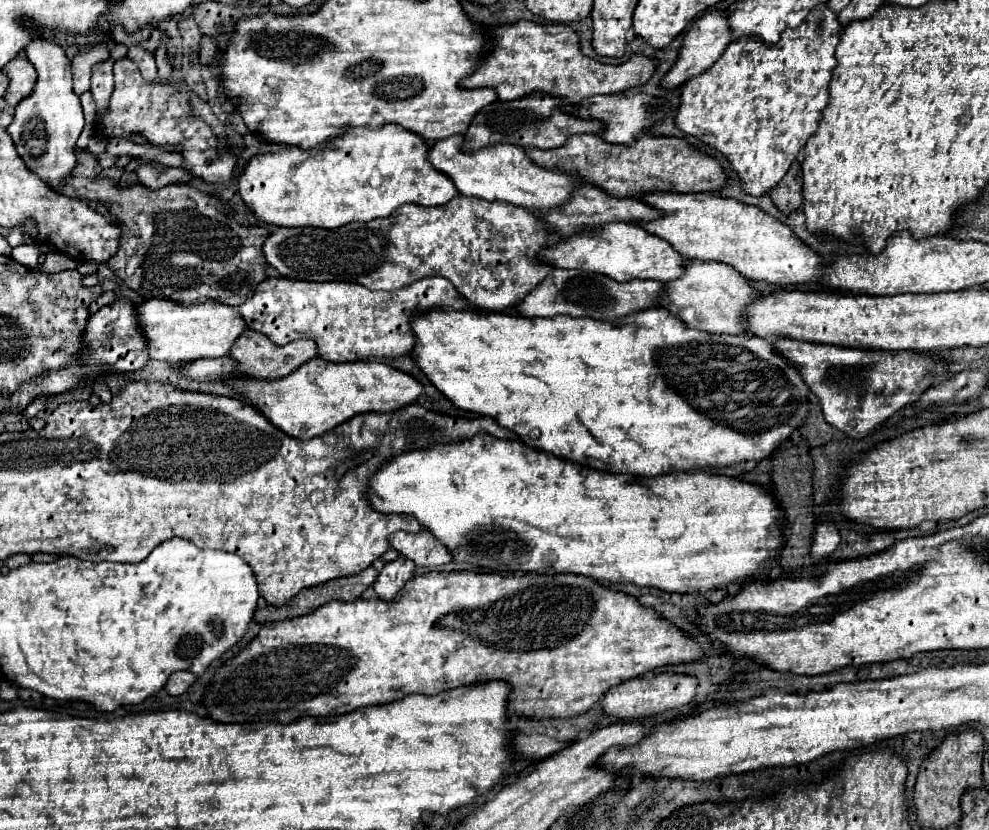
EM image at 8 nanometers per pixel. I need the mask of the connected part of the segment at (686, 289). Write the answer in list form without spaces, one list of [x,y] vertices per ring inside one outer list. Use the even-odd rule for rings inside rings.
[[[684,261],[684,273],[674,283],[664,283],[666,291],[670,291],[670,303],[666,307],[672,315],[678,315],[686,327],[712,331],[712,333],[730,333],[744,335],[742,331],[742,307],[746,303],[758,299],[754,287],[732,267],[722,265],[718,261]]]

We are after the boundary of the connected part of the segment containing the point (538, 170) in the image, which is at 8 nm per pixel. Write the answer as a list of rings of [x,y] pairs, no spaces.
[[[452,135],[448,139],[440,139],[428,151],[430,165],[448,175],[462,195],[480,197],[486,201],[500,199],[516,207],[526,207],[530,211],[544,211],[550,207],[564,205],[572,189],[580,183],[578,175],[548,171],[544,167],[534,165],[520,147],[494,145],[494,147],[482,147],[482,151],[468,153],[462,151],[463,142],[462,135]]]

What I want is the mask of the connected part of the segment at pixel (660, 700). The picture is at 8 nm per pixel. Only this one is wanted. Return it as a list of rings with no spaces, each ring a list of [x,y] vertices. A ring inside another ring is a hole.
[[[648,673],[636,679],[630,679],[626,683],[620,683],[616,687],[612,687],[604,699],[602,699],[602,711],[610,717],[622,719],[622,721],[630,721],[630,719],[642,719],[654,713],[662,713],[666,709],[676,709],[676,707],[684,707],[692,701],[694,693],[696,693],[698,681],[690,675],[682,675],[682,673]]]

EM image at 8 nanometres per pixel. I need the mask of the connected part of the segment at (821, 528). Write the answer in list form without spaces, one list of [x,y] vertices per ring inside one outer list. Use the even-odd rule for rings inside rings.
[[[828,521],[828,523],[820,523],[816,527],[816,535],[814,535],[814,543],[812,543],[812,563],[820,563],[824,561],[840,543],[840,535],[836,531],[836,527]]]

